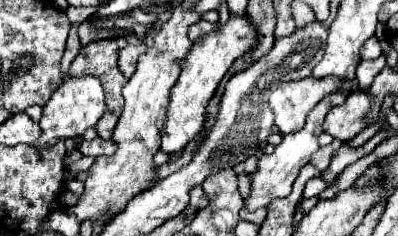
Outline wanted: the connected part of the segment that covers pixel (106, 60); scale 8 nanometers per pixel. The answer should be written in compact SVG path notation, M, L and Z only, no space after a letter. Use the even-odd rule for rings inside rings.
M105 39L105 41L99 41L99 43L91 43L89 47L83 47L79 51L79 55L73 59L71 67L69 67L69 75L71 77L83 77L83 75L95 75L101 83L103 83L103 89L105 89L105 101L107 101L107 111L105 115L99 119L97 123L97 133L99 137L103 139L111 139L113 135L113 127L121 115L121 109L123 109L123 95L121 95L121 89L125 87L125 83L129 81L119 69L117 69L117 51L121 47L125 47L127 41L125 39Z

